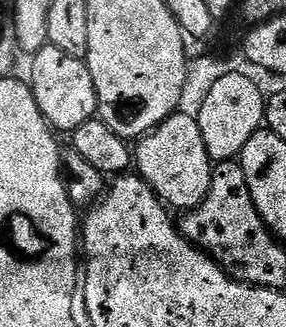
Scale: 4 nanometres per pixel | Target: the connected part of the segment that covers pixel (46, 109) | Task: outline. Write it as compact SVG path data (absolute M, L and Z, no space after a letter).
M47 44L32 56L31 62L34 63L31 64L28 75L30 90L34 93L36 104L50 127L58 132L73 132L80 128L80 124L97 115L96 84L92 84L92 72L88 72L83 59L68 56L68 52Z

